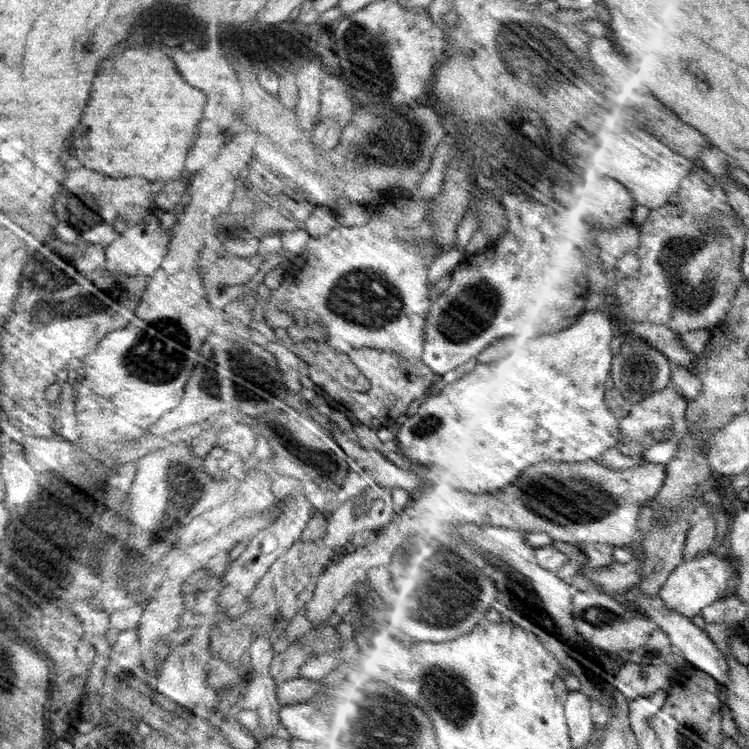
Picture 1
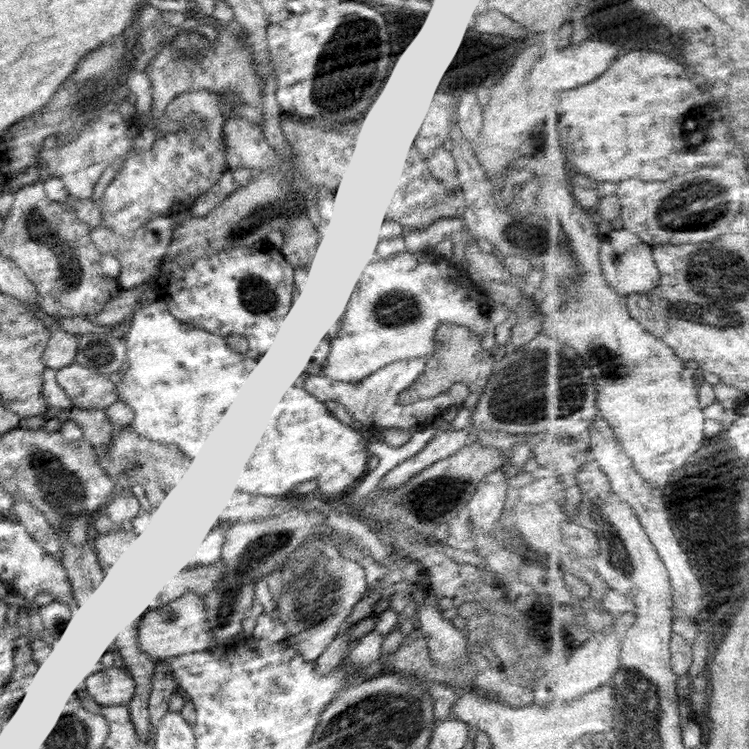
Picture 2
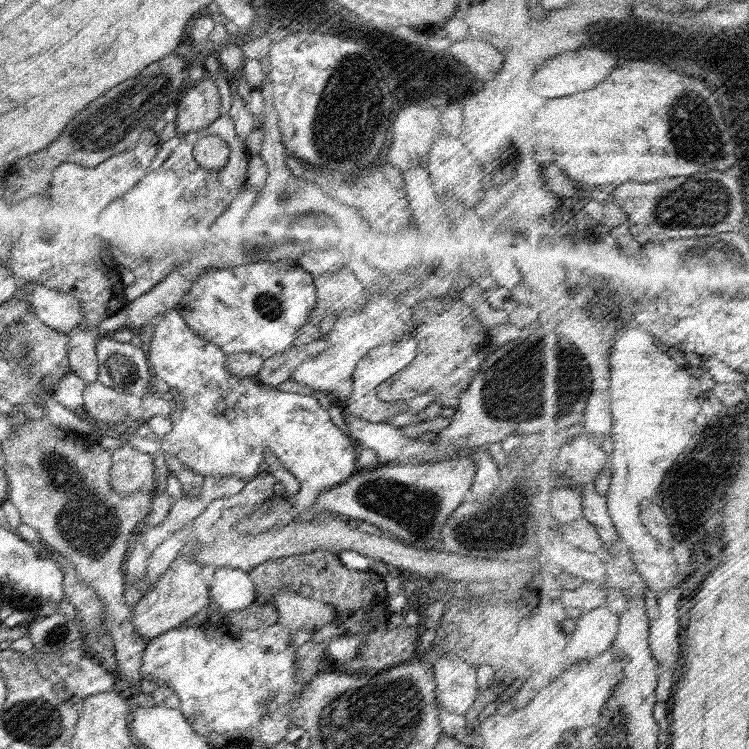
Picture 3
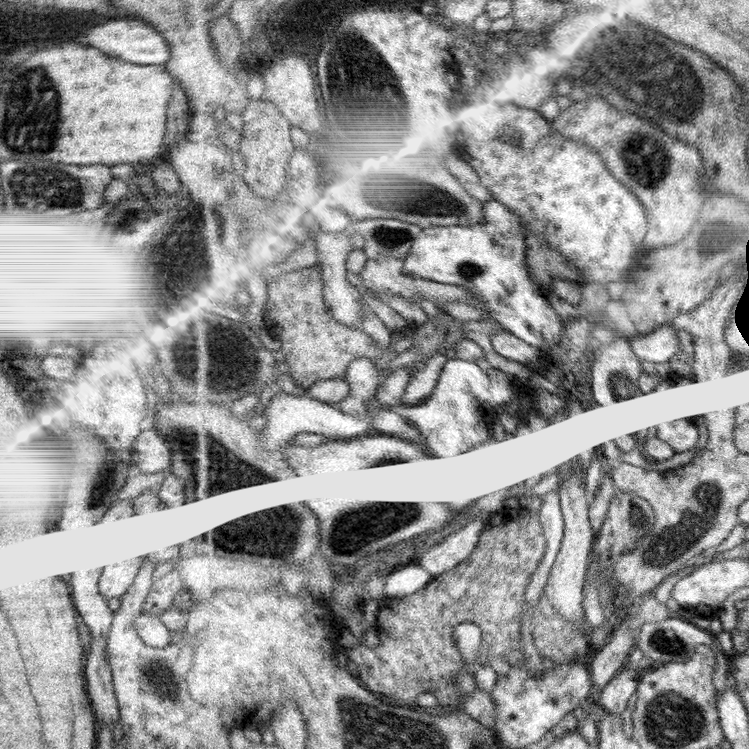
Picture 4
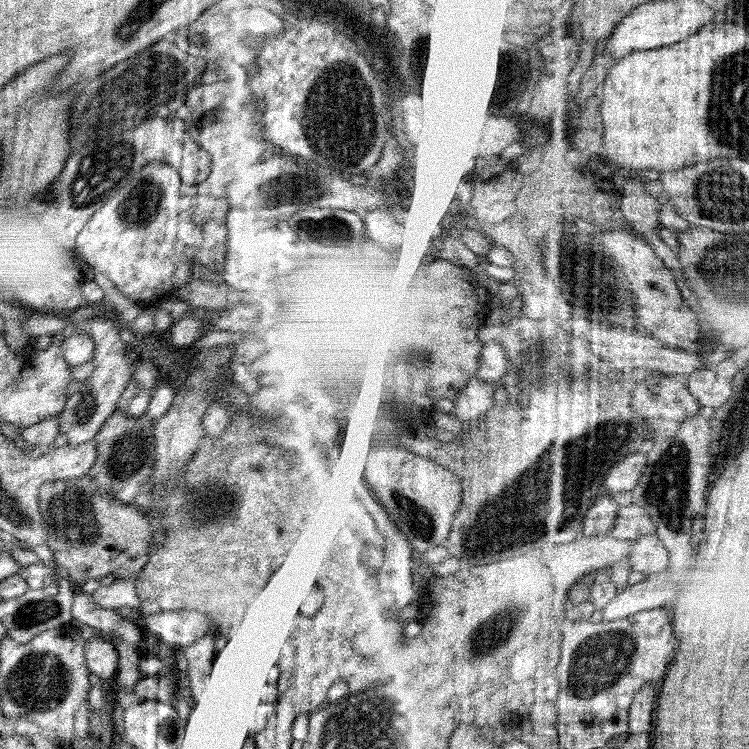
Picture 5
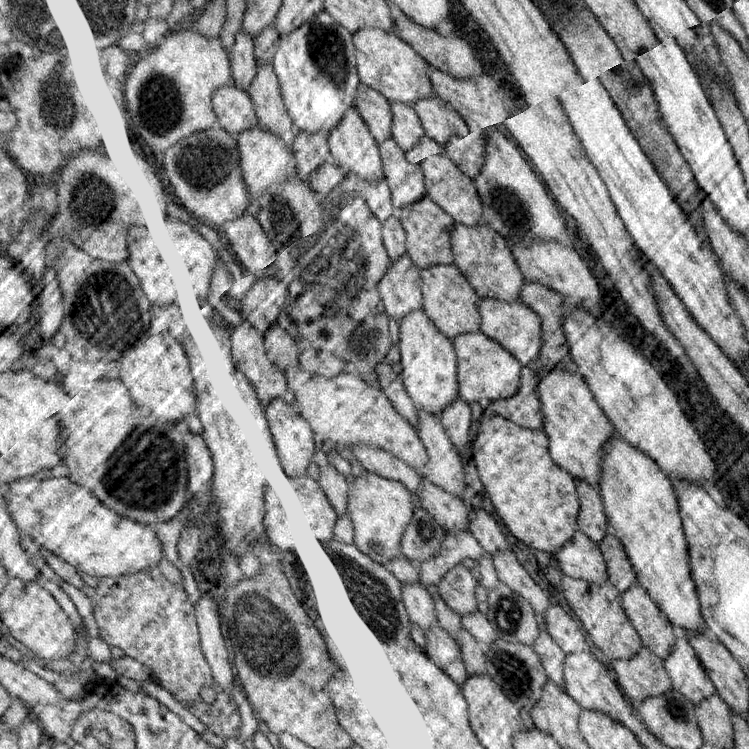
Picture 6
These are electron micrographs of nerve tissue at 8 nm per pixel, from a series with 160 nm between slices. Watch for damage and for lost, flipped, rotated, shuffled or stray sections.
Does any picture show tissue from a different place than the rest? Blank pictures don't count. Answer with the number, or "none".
6

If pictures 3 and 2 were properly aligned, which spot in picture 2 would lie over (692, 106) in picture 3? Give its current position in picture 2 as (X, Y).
(707, 99)

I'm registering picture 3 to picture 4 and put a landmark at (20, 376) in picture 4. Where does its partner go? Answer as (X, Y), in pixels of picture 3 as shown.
(745, 398)

